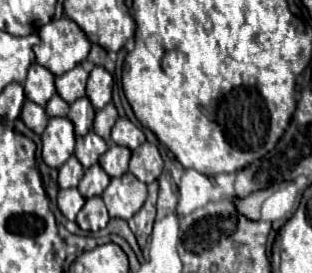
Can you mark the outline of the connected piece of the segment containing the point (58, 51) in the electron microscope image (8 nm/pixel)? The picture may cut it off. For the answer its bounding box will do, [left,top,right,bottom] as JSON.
[35,17,91,75]

